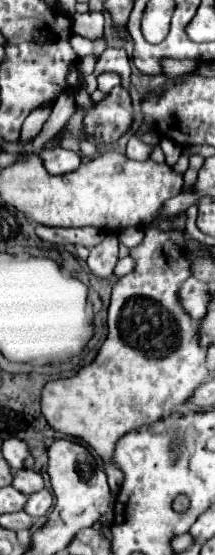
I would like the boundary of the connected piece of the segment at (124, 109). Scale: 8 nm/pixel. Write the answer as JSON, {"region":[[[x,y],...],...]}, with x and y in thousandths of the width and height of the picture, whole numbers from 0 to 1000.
{"region":[[[535,155],[507,173],[470,180],[433,198],[414,198],[386,213],[405,245],[442,245],[479,259],[544,252],[609,227],[609,216],[609,177],[563,155]]]}

